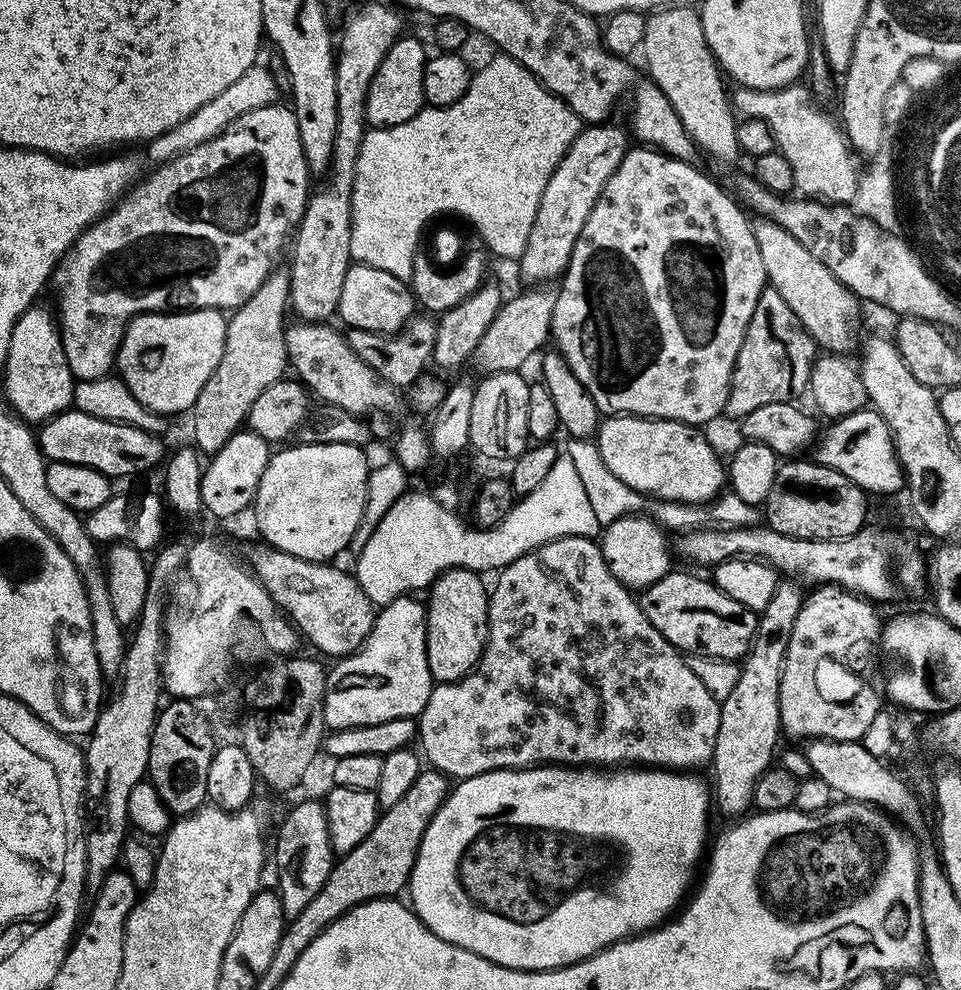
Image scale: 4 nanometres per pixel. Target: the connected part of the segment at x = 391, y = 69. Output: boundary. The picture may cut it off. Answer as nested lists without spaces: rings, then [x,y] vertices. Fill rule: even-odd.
[[[401,35],[392,43],[390,50],[382,58],[366,94],[364,119],[369,125],[377,128],[398,126],[420,113],[420,109],[425,107],[422,90],[425,59],[423,42],[412,36]]]

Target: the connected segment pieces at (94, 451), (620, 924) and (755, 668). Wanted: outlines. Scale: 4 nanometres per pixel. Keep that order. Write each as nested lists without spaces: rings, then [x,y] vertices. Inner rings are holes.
[[[69,410],[44,421],[38,428],[38,443],[45,461],[70,462],[74,466],[90,466],[106,477],[136,476],[148,472],[166,456],[164,444],[156,432],[147,432],[133,424],[94,418],[85,412]]]
[[[533,766],[503,768],[472,776],[459,781],[449,791],[446,801],[433,814],[425,830],[410,879],[411,907],[416,917],[438,938],[501,964],[503,968],[546,972],[564,968],[567,964],[577,964],[579,960],[593,956],[619,940],[627,940],[629,936],[657,927],[681,907],[693,887],[692,871],[699,864],[701,867],[706,856],[706,845],[710,840],[708,804],[710,808],[709,785],[707,788],[696,774],[688,770],[665,770],[651,766],[620,766],[615,770],[597,770],[592,766]]]
[[[781,579],[780,585],[774,590],[774,598],[770,598],[770,603],[759,613],[756,621],[756,637],[752,640],[752,647],[748,649],[747,656],[744,657],[740,667],[740,677],[734,690],[730,691],[729,697],[722,701],[720,705],[720,721],[718,722],[718,738],[714,742],[714,754],[710,761],[710,769],[712,768],[712,776],[716,779],[716,788],[714,784],[714,804],[721,808],[726,815],[731,818],[740,818],[745,815],[753,807],[752,795],[754,794],[754,786],[758,782],[758,778],[763,772],[768,771],[774,764],[774,753],[777,751],[776,743],[782,740],[782,729],[780,726],[780,683],[782,682],[782,674],[784,673],[784,659],[786,658],[786,646],[790,646],[790,630],[794,630],[794,618],[798,618],[798,610],[804,605],[806,592],[803,587],[795,579]]]

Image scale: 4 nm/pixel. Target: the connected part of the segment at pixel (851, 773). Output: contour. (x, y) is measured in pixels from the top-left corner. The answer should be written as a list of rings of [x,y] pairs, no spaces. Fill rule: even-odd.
[[[813,740],[807,745],[806,755],[814,775],[827,782],[837,797],[845,800],[858,800],[863,804],[875,804],[888,813],[889,817],[916,828],[920,824],[922,805],[905,781],[899,780],[884,765],[881,757],[870,754],[863,743],[854,740]]]

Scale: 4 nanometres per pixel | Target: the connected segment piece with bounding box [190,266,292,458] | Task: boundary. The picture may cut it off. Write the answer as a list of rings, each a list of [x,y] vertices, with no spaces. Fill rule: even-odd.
[[[273,267],[266,282],[262,282],[262,286],[250,294],[248,301],[227,317],[222,359],[218,361],[214,374],[206,378],[202,394],[198,394],[191,406],[192,436],[196,439],[194,444],[205,457],[215,456],[235,432],[245,427],[248,412],[254,402],[258,402],[262,390],[266,390],[266,386],[274,386],[274,382],[278,382],[289,371],[284,315],[289,315],[292,291],[290,271],[287,267],[280,267]]]

